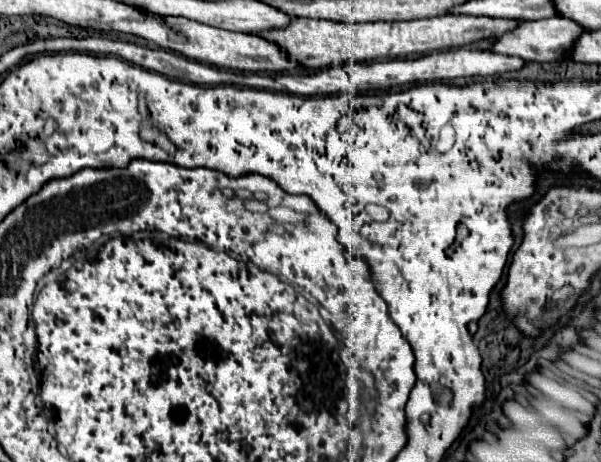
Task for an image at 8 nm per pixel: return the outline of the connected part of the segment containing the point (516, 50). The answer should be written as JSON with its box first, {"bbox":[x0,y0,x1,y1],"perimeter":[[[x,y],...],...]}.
{"bbox":[489,16,583,62],"perimeter":[[[553,16],[547,20],[535,20],[535,22],[519,22],[519,26],[515,30],[505,32],[489,50],[497,52],[497,54],[507,54],[507,56],[517,56],[525,62],[555,62],[561,58],[561,50],[573,46],[575,38],[579,38],[579,34],[583,32],[583,28],[571,20]]]}

